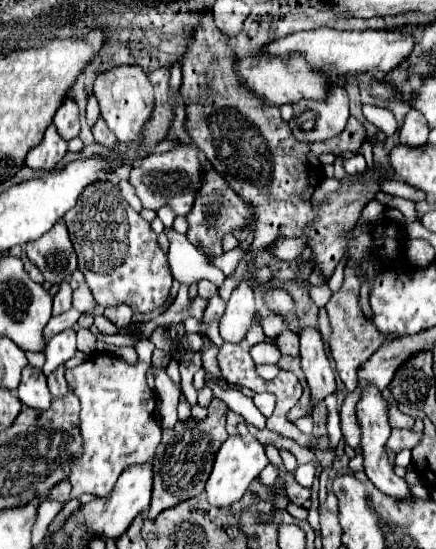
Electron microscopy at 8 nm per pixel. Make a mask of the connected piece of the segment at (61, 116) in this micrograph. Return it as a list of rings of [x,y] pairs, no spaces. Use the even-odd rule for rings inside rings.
[[[66,98],[54,116],[54,124],[64,140],[72,140],[80,134],[80,110],[72,98]]]

